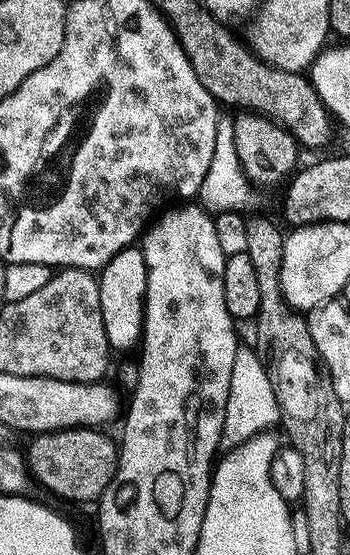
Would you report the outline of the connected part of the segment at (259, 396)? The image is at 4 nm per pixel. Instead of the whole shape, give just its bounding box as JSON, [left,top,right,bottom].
[223,349,282,451]

